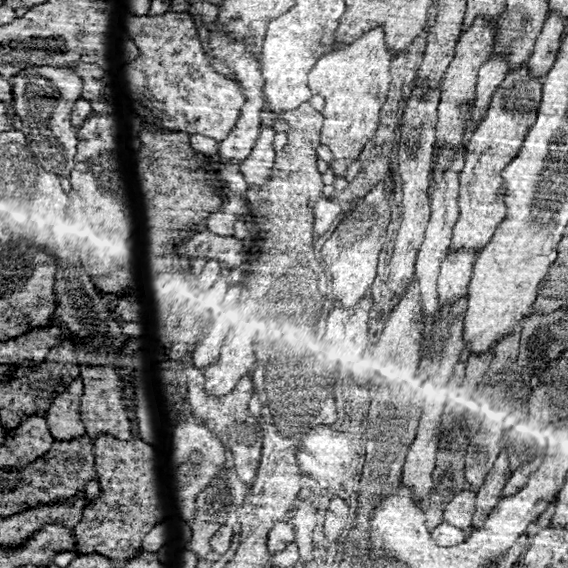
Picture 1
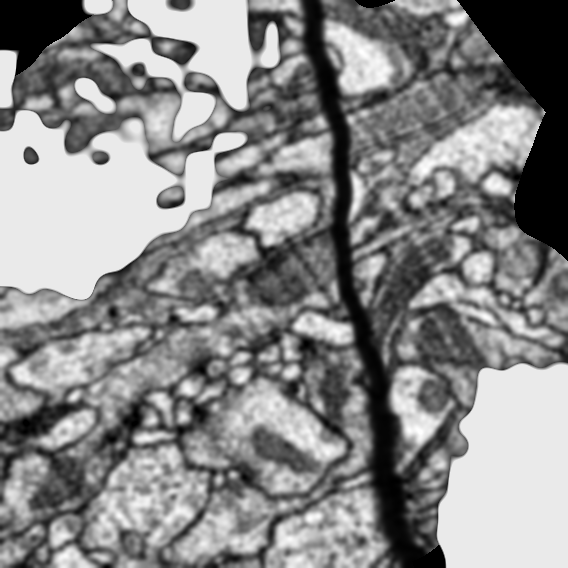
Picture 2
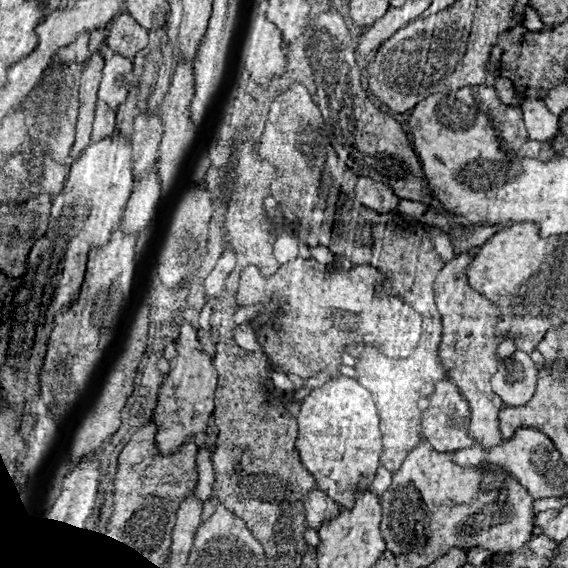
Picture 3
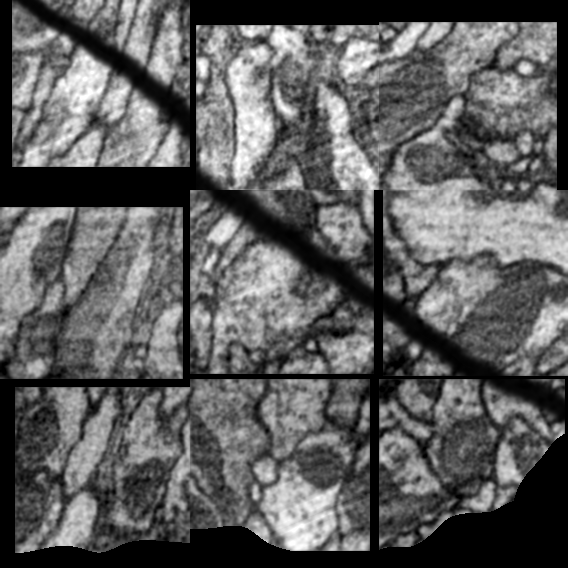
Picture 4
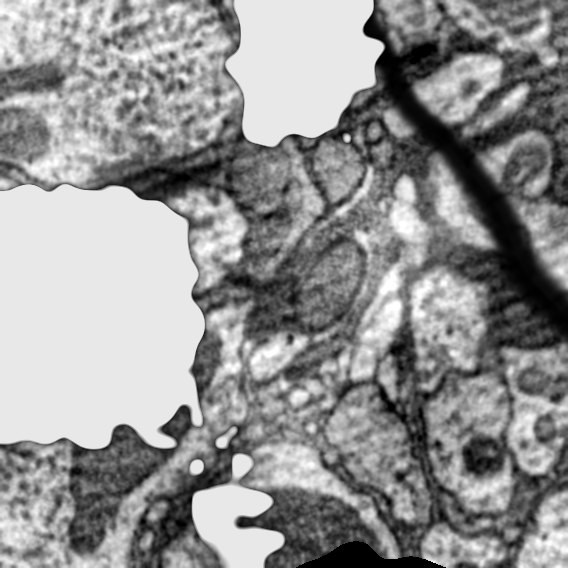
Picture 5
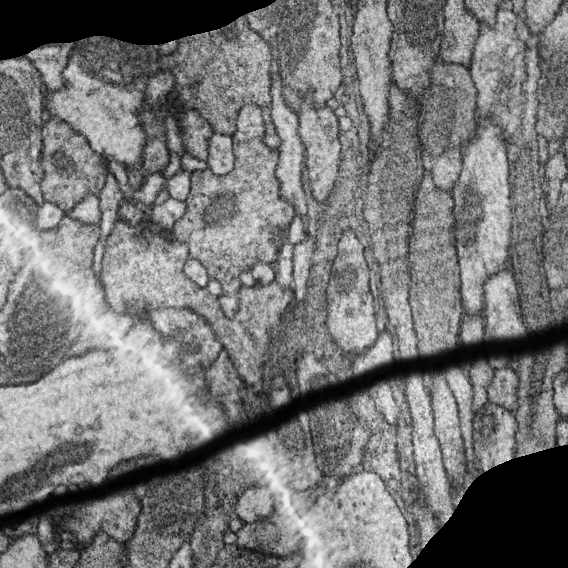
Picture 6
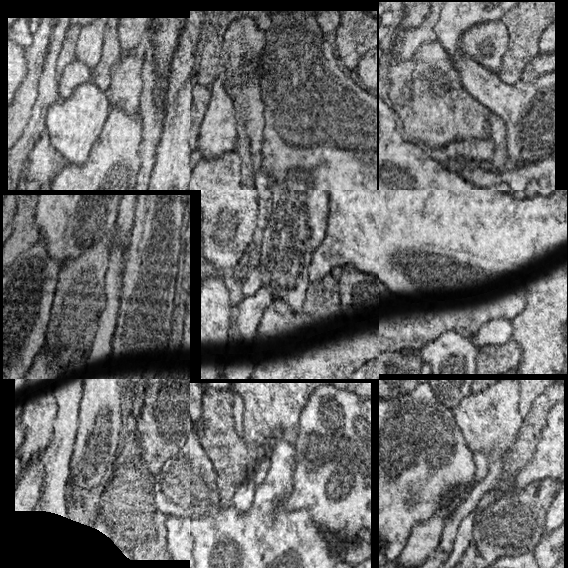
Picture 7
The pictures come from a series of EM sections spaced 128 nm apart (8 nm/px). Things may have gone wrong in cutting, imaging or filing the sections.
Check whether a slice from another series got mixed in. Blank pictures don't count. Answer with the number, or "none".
5

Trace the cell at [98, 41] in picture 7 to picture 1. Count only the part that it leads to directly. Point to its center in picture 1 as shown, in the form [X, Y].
[459, 511]

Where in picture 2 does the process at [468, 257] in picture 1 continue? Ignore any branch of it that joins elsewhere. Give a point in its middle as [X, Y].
[177, 164]

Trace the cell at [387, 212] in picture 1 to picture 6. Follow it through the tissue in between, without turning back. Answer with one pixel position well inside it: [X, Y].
[350, 323]

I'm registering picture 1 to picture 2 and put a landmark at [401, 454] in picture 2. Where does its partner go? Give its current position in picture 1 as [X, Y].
[122, 369]

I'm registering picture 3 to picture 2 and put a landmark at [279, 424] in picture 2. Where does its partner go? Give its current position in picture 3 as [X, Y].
[351, 297]

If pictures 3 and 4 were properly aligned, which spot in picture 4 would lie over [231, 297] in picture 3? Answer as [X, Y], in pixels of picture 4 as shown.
[221, 262]

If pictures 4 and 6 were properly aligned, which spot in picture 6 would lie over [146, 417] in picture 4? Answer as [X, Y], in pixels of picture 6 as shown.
[328, 55]

